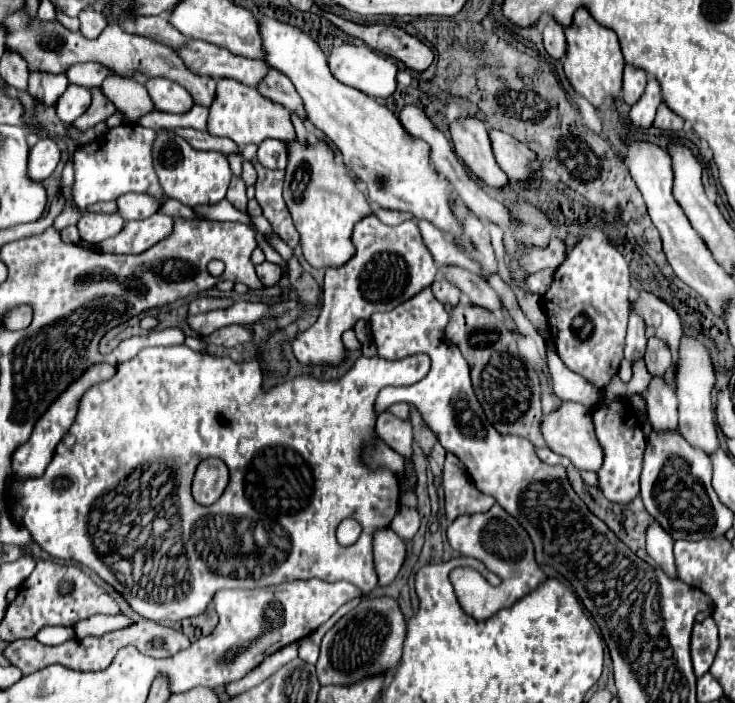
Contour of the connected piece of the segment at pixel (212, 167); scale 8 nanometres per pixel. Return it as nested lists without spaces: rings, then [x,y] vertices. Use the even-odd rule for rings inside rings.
[[[163,130],[157,134],[155,152],[153,152],[155,172],[159,176],[161,188],[165,196],[179,200],[185,206],[213,206],[221,202],[227,194],[229,182],[233,178],[229,170],[229,162],[221,152],[201,152],[191,148],[179,136],[167,136]]]

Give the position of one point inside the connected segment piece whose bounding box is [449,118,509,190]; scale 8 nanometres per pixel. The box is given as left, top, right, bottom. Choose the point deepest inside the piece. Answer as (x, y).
(470, 137)

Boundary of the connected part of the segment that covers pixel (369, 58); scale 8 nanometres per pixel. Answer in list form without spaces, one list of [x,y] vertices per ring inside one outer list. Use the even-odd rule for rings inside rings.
[[[343,44],[343,46],[337,46],[331,50],[329,54],[329,68],[331,68],[331,74],[347,84],[347,86],[353,86],[373,98],[387,98],[395,92],[395,86],[397,86],[397,80],[395,80],[395,74],[397,74],[397,62],[389,56],[383,56],[375,50],[371,50],[369,46],[353,46],[353,44]]]

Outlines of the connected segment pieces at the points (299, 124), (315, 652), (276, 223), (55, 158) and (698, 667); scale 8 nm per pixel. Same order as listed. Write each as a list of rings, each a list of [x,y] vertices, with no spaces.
[[[291,113],[291,122],[293,122],[293,126],[296,132],[297,139],[302,144],[307,144],[308,138],[307,138],[307,132],[303,123],[303,120],[297,116],[295,113]]]
[[[309,637],[301,639],[298,656],[305,662],[316,664],[320,652],[320,647],[309,640]]]
[[[253,160],[253,166],[259,174],[255,182],[255,198],[263,208],[263,216],[271,222],[275,234],[287,242],[291,248],[299,244],[299,232],[291,220],[291,214],[285,206],[285,200],[281,196],[283,186],[283,170],[267,170],[265,166],[259,166],[257,160]]]
[[[39,140],[29,150],[29,178],[45,180],[53,174],[61,160],[61,150],[53,140]]]
[[[709,616],[703,622],[697,622],[691,634],[691,660],[695,676],[703,676],[705,672],[709,672],[717,648],[719,648],[717,626],[715,620]]]

